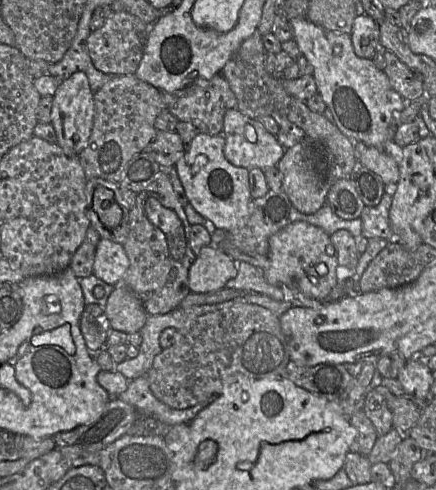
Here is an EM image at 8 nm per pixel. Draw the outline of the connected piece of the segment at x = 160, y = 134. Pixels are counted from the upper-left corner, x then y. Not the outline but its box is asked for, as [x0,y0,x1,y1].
[146,131,186,167]

